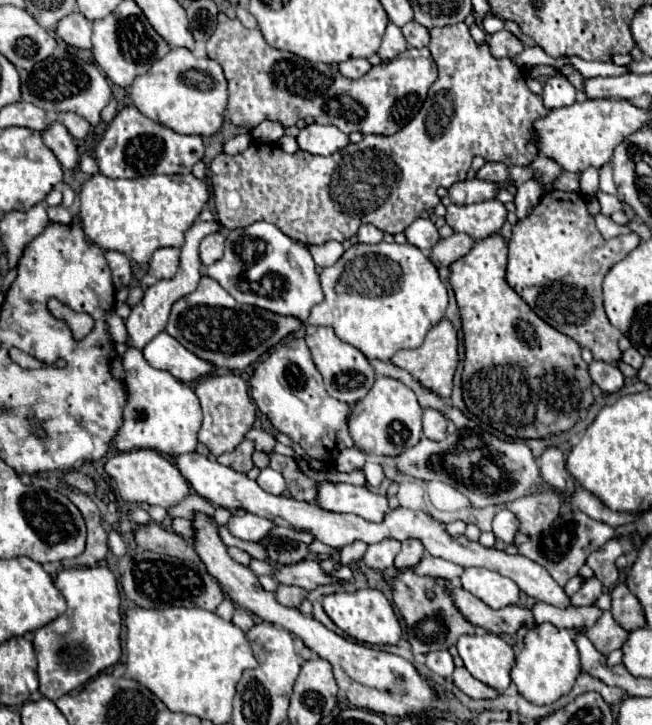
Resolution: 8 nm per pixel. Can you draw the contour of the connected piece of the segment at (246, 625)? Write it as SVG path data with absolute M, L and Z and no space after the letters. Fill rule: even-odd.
M236 608L234 616L232 616L232 624L238 626L242 632L248 632L248 630L254 626L254 620L252 620L252 616L250 616L248 610L244 610L244 608Z

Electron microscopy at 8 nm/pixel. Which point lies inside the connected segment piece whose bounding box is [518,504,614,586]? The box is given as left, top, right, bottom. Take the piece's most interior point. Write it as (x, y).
(562, 549)

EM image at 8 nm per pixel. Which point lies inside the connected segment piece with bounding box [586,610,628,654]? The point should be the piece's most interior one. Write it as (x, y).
(606, 635)

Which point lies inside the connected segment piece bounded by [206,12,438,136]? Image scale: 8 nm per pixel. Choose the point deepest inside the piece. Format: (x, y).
(264, 83)

